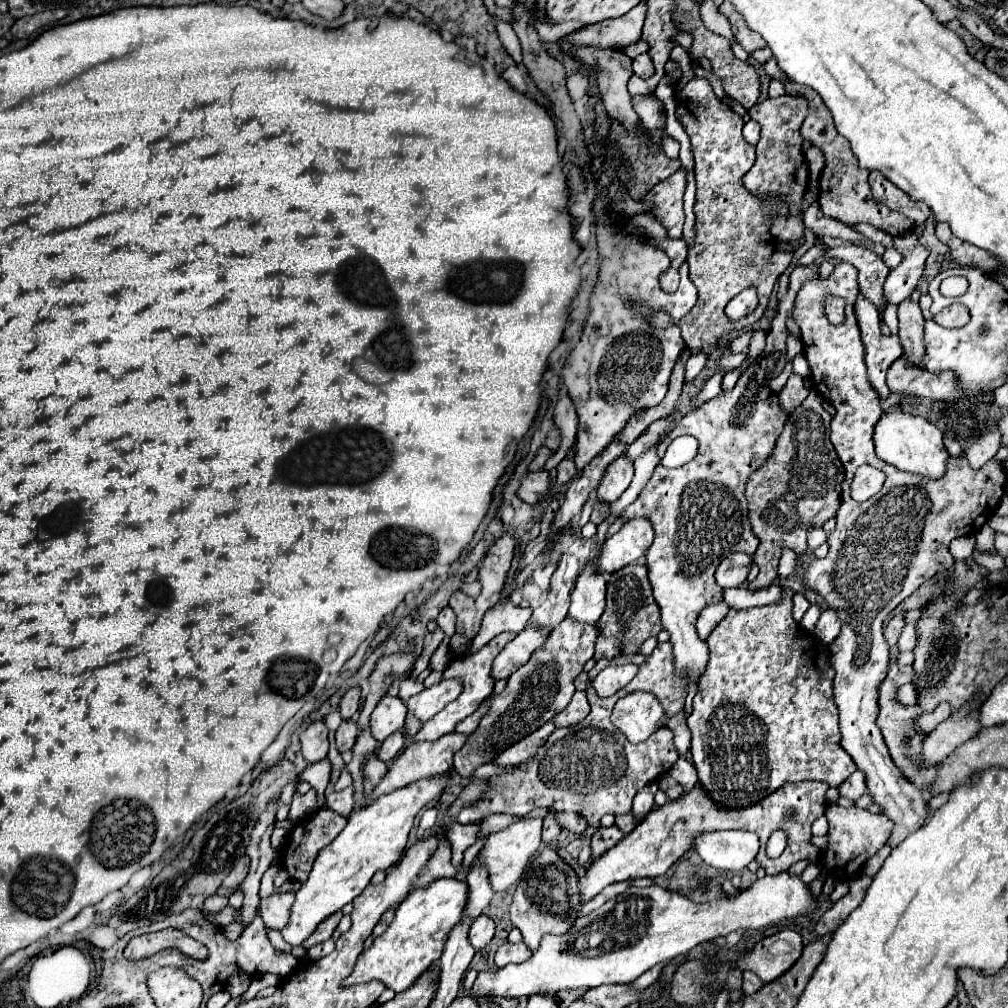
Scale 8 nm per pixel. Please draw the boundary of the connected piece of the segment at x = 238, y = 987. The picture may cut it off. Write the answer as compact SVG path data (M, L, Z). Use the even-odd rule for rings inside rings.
M245 974L231 976L227 982L227 990L233 998L241 998L245 994L245 990L249 988L249 984L251 984L251 976L245 976Z

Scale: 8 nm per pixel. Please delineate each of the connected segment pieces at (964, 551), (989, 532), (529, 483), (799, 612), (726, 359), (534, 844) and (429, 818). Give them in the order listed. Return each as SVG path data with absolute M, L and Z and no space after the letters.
M967 536L967 538L957 538L951 542L951 554L955 558L963 558L963 556L971 556L971 550L973 550L973 544L975 544L975 536Z
M985 524L985 526L977 532L977 548L981 548L981 550L995 550L995 548L993 548L995 536L997 536L997 532L995 532L989 524Z
M541 470L541 472L529 472L529 474L523 478L517 496L519 496L523 502L535 506L535 504L539 504L539 502L543 502L543 500L549 500L549 490L551 490L551 486L553 486L553 480L551 480L549 472L545 472L545 470Z
M793 592L793 618L797 622L801 622L801 618L803 618L803 614L805 614L807 608L809 608L809 602L803 596L803 592Z
M725 352L723 354L723 358L721 358L721 370L733 370L733 368L739 368L745 360L749 358L749 354L747 352L743 352L743 354L731 354L731 352Z
M523 818L505 830L499 830L489 836L487 844L483 846L485 866L489 868L489 880L497 892L507 890L511 884L515 884L523 870L529 866L529 860L539 852L541 848L541 832L543 832L543 818Z
M427 808L421 816L421 824L419 824L419 830L425 832L425 830L431 830L437 822L437 808Z

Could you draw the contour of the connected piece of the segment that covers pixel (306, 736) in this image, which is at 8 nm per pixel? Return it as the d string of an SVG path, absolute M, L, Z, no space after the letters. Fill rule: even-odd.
M313 722L303 734L301 734L301 752L307 762L319 762L327 758L329 740L327 740L327 726L325 722Z

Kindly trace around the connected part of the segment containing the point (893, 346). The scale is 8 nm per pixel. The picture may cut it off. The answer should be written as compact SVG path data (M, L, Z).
M859 296L855 302L855 314L865 344L865 364L867 364L869 384L879 394L879 400L887 400L891 396L885 384L889 364L893 364L893 360L897 360L903 354L899 338L881 334L879 312L863 296Z

